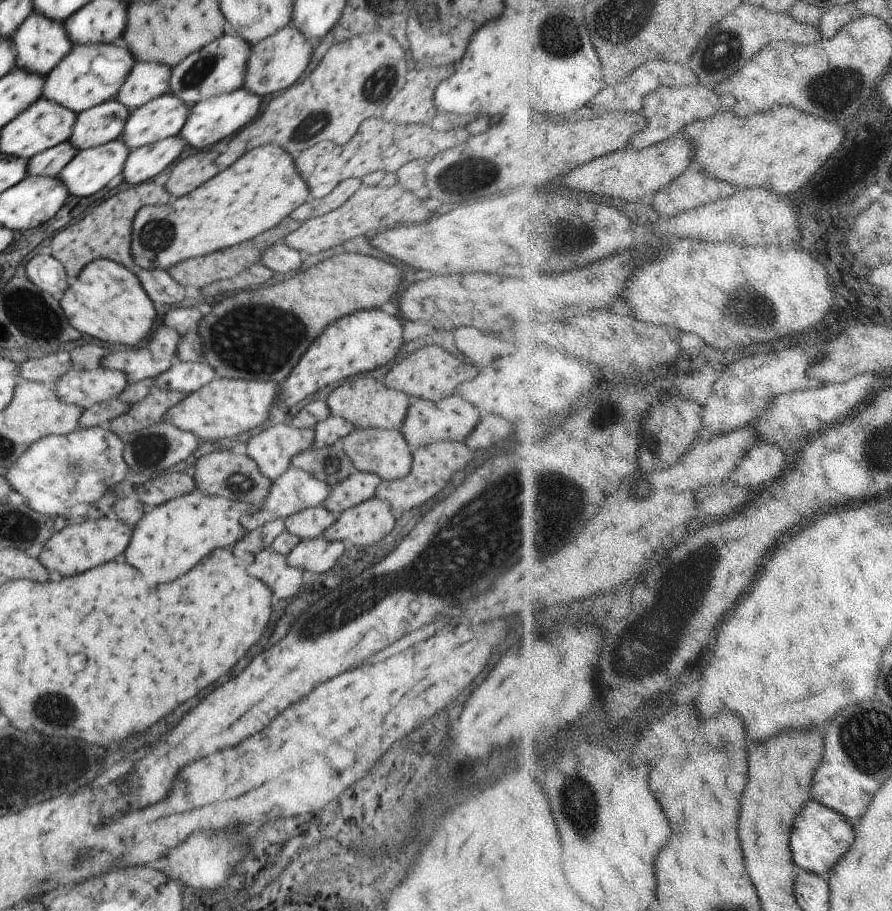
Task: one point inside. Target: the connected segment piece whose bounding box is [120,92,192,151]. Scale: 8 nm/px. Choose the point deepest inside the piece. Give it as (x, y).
(162, 117)

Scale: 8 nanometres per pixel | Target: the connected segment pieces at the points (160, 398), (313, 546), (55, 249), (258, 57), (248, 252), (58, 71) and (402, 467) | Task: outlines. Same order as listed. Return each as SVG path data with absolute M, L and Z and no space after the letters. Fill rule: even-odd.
M154 389L146 398L130 405L126 412L113 418L106 428L123 438L150 426L150 423L164 420L165 412L176 406L186 395L168 389Z
M320 538L302 539L286 558L291 567L320 574L332 568L344 551L342 541L327 541Z
M152 181L141 182L128 190L121 190L94 206L92 212L79 222L58 232L51 241L51 254L63 264L68 278L77 277L88 263L96 259L110 259L134 270L136 264L131 253L131 232L136 213L143 206L165 205L171 199L172 195L164 186Z
M291 22L288 26L281 28L272 36L266 37L251 47L252 52L242 87L263 98L265 95L274 94L274 92L283 92L289 86L294 85L296 80L304 74L304 70L308 68L316 46Z
M290 221L290 226L288 226L288 224L284 226L284 224L286 224L286 222L278 224L276 228L271 228L268 232L260 233L260 236L251 238L249 241L231 246L230 248L172 265L167 271L170 273L170 276L183 287L194 286L198 289L211 282L218 282L220 279L232 278L244 269L252 266L255 262L260 261L263 252L267 248L270 248L278 242L282 242L283 238L290 231L294 230L294 228L298 228L298 223L294 221Z
M112 43L74 45L73 49L46 76L43 96L75 113L92 108L101 102L116 98L119 88L136 64L126 46Z
M358 429L341 438L340 447L349 456L354 470L377 474L382 481L395 481L404 478L411 470L412 456L402 434L392 429Z

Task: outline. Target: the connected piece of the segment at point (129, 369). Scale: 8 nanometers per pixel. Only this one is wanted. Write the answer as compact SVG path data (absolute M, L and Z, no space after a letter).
M161 325L152 331L144 346L110 351L102 360L101 366L110 370L122 371L130 383L154 379L166 372L177 358L177 346L181 340L179 332Z

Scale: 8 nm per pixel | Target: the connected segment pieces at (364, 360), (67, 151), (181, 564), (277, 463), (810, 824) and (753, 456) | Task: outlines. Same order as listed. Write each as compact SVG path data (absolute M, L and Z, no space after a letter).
M376 308L370 312L356 312L330 324L308 348L308 352L302 356L296 368L291 370L288 378L279 384L276 408L287 409L330 384L338 384L353 374L372 372L388 364L404 343L400 324L403 322L398 322L394 316Z
M70 141L61 142L29 159L28 175L58 177L77 152L77 148Z
M194 490L182 498L170 500L150 510L132 530L130 546L126 548L126 562L140 570L148 582L164 584L180 578L194 568L206 554L216 548L232 546L244 537L248 530L241 524L245 514L252 514L258 508L250 503L230 500L221 496L204 496Z
M274 422L271 427L249 438L246 455L256 462L266 478L275 481L288 470L293 456L313 446L314 437L313 428Z
M813 799L798 817L793 832L795 861L800 870L828 876L836 869L838 862L852 850L852 846L856 842L856 836L857 829L850 823L850 818Z
M758 443L743 459L728 484L741 488L762 487L770 480L776 480L790 469L786 454L778 445Z

